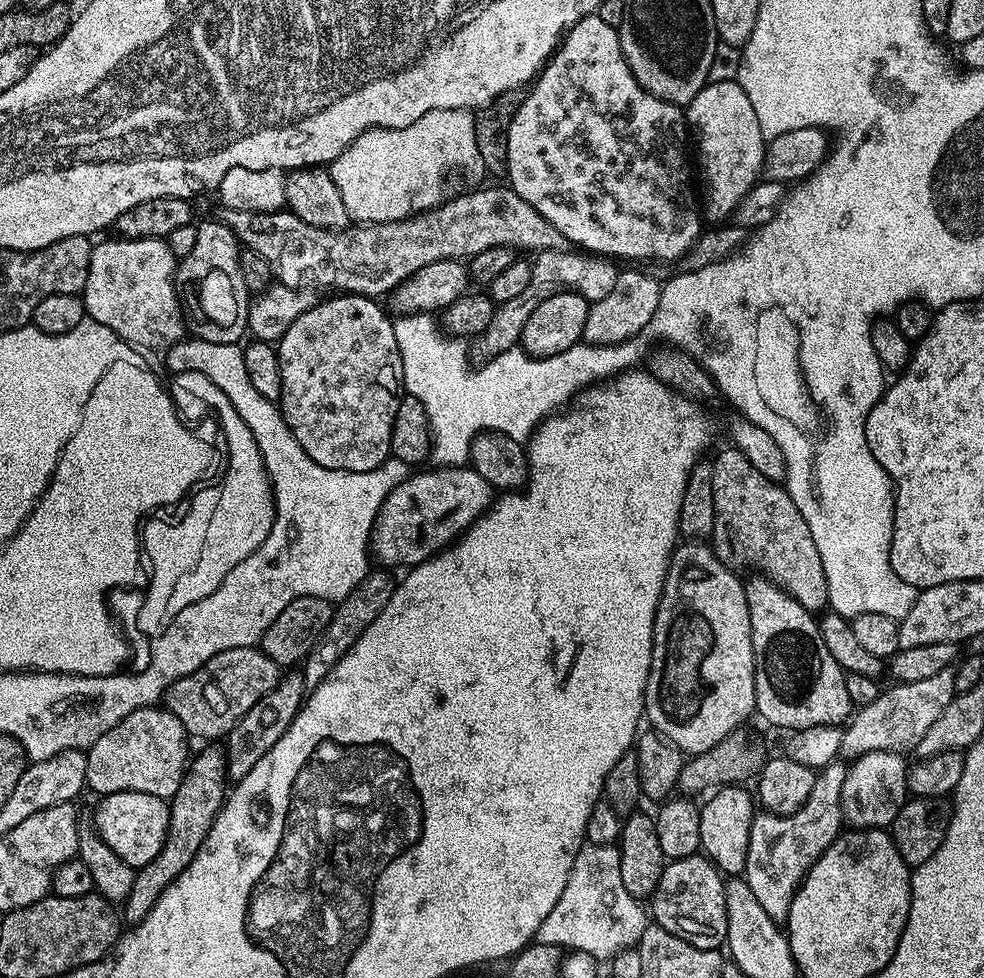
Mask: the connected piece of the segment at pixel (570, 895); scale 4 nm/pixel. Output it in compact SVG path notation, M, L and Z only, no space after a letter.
M585 843L578 858L574 858L562 898L558 898L554 910L538 926L535 943L556 944L562 949L595 956L600 962L611 961L621 952L639 945L650 923L649 913L640 908L643 908L641 903L626 894L626 886L622 886L619 847Z

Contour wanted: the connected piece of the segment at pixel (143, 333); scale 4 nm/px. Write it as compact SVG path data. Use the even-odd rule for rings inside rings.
M111 239L97 243L92 249L88 282L82 293L85 313L101 329L109 328L114 335L144 348L181 339L182 312L176 309L172 286L177 257L163 239Z

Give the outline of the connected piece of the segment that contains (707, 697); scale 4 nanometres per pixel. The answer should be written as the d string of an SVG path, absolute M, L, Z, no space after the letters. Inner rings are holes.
M684 542L677 547L672 563L668 566L668 577L664 583L664 589L660 595L660 601L656 607L654 618L654 634L652 635L652 665L648 675L648 685L644 691L644 711L653 729L663 736L669 744L679 748L681 752L689 757L697 756L703 752L709 752L718 742L722 742L731 732L737 731L740 724L748 715L753 715L756 707L756 659L754 658L754 646L750 634L750 610L744 593L745 581L731 568L727 568L712 551L711 547L704 544L693 544Z

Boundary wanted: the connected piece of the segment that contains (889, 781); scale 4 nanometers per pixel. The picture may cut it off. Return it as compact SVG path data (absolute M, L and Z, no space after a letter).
M871 752L869 756L857 757L847 766L842 782L840 815L853 824L856 830L884 830L894 822L909 799L905 757L889 752Z

